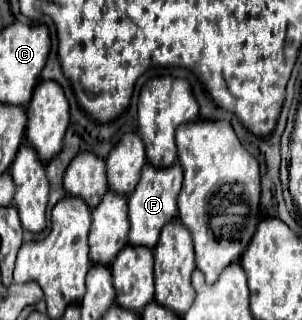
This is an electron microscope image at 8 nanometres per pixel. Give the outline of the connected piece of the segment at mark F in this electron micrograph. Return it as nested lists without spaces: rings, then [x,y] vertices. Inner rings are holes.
[[[147,164],[147,168],[143,168],[141,180],[139,180],[135,192],[127,200],[129,224],[131,224],[129,246],[145,246],[151,250],[155,248],[161,228],[175,218],[175,200],[179,196],[181,182],[183,182],[183,170],[177,164],[173,164],[171,168],[155,168],[155,166]]]

